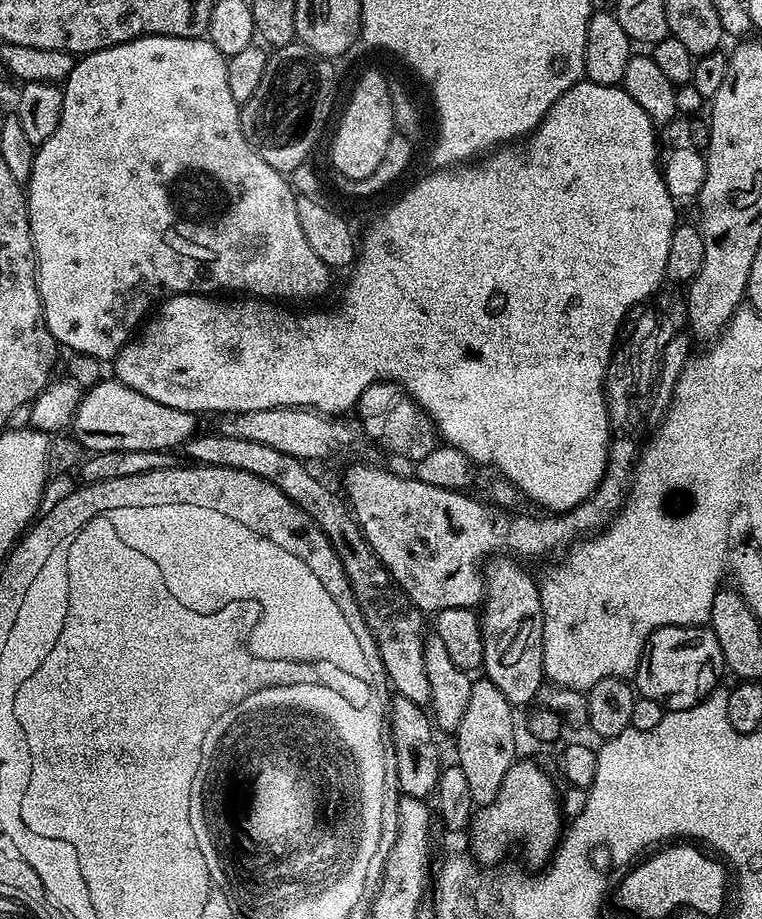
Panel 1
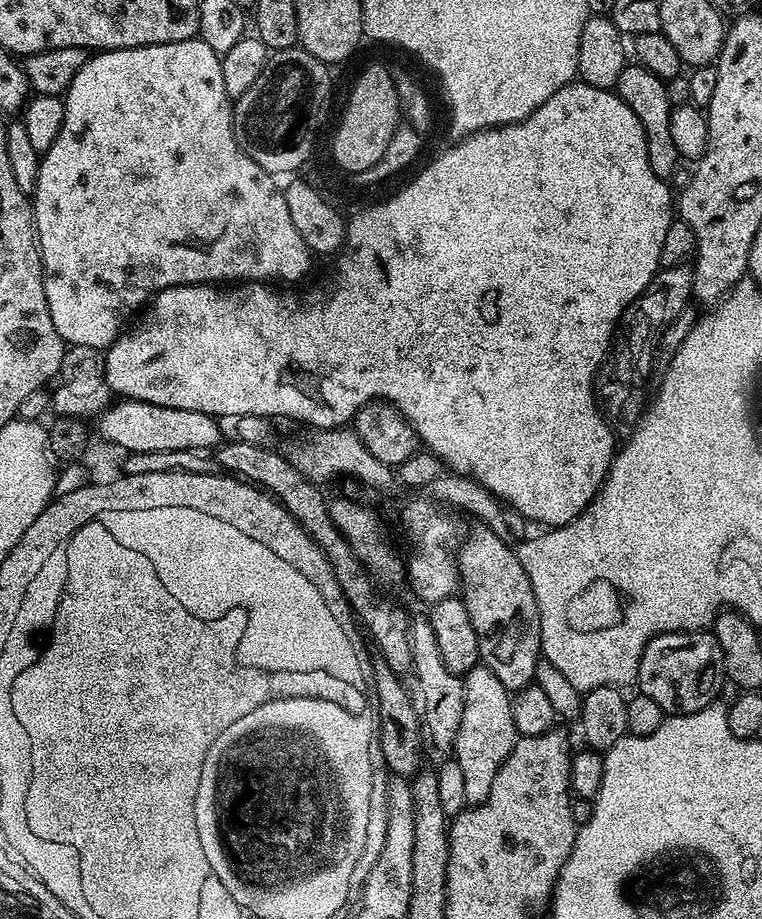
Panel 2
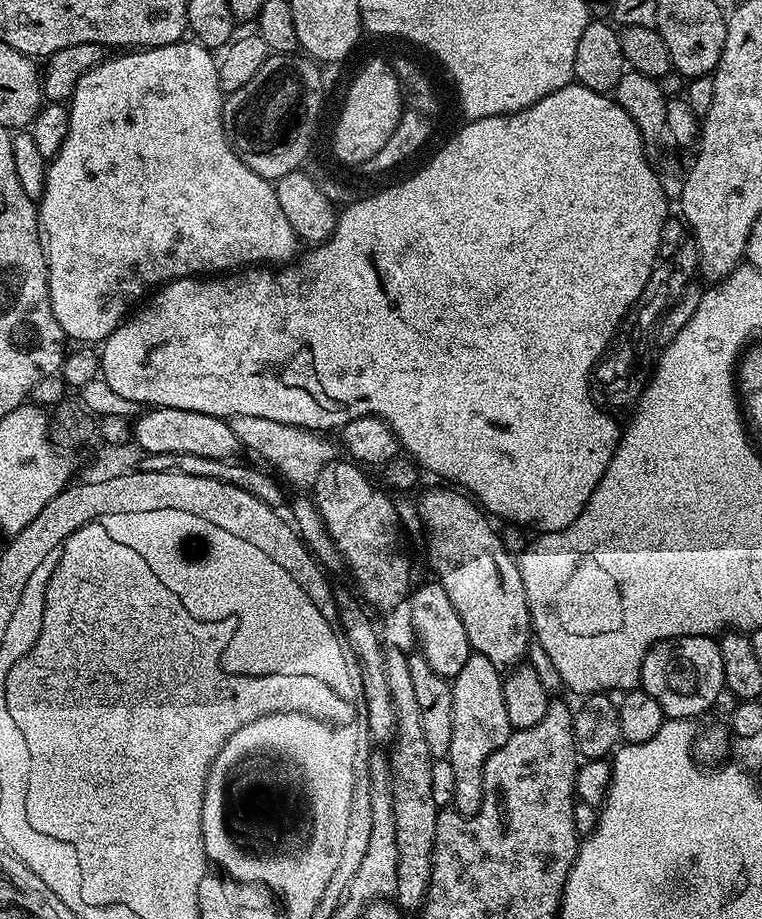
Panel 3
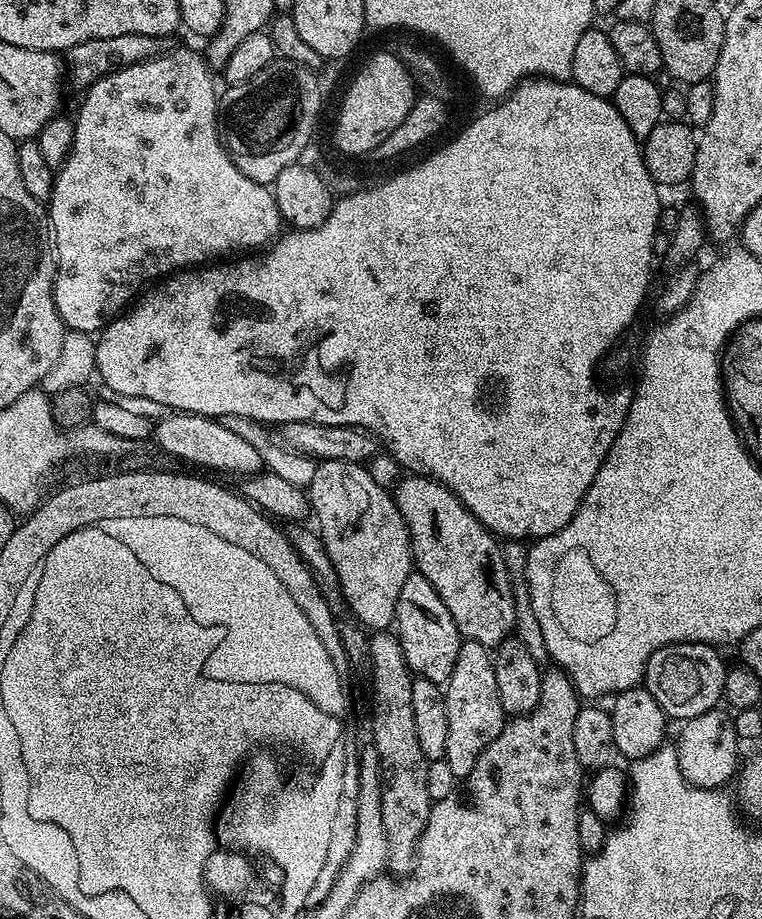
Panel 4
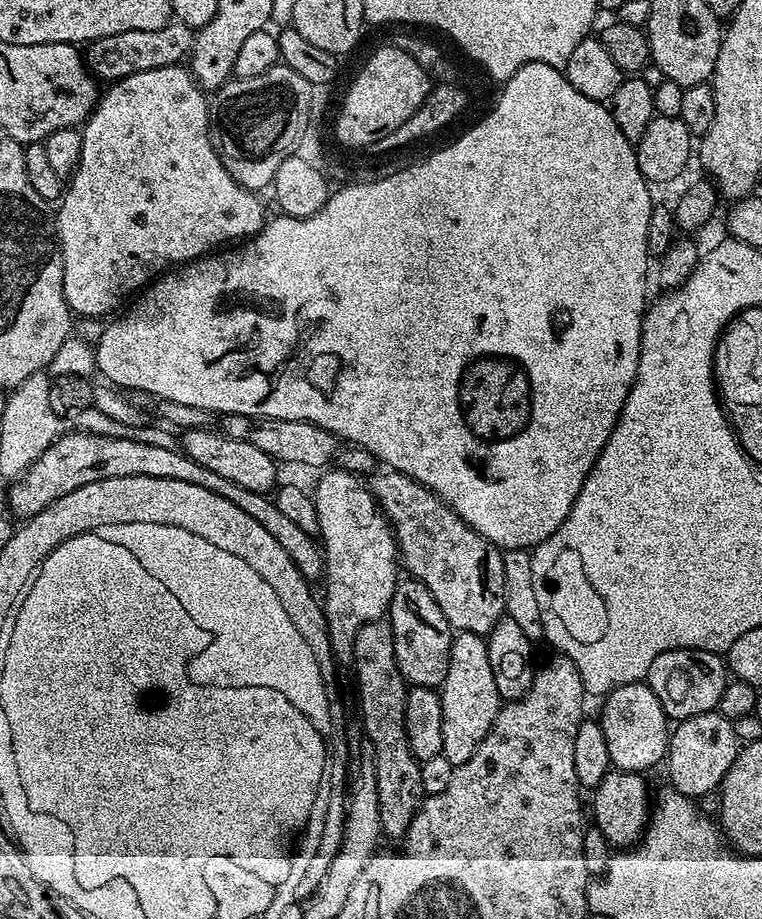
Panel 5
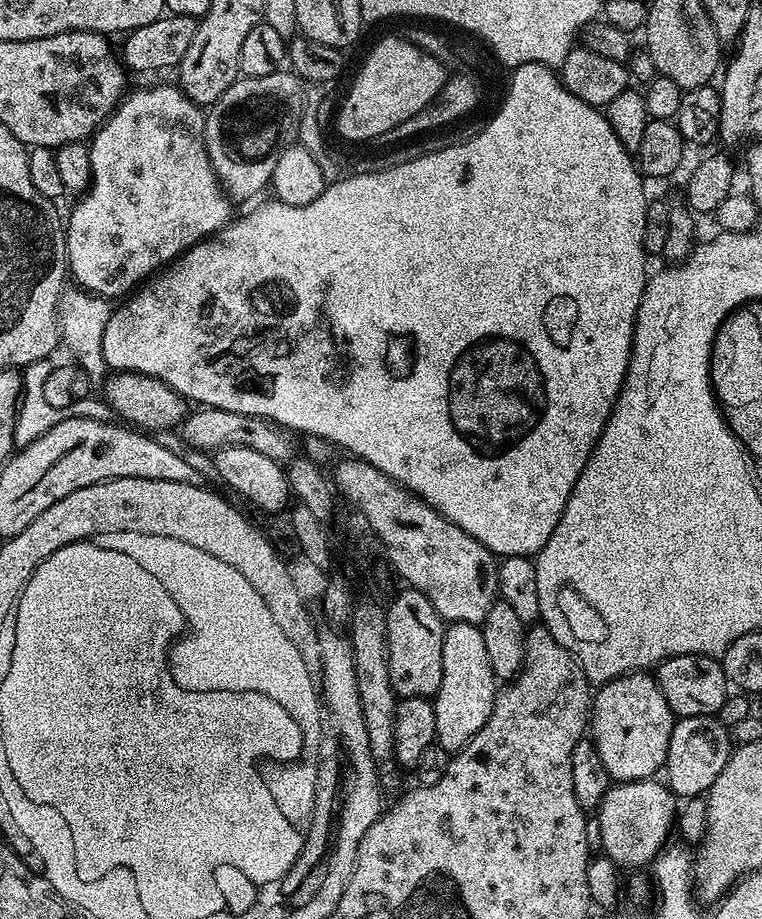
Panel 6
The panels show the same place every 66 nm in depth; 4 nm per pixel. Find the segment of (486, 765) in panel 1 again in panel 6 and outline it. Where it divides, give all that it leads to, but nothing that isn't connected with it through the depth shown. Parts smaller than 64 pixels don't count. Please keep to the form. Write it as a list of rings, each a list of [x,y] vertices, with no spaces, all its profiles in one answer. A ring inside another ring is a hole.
[[[449,623],[442,642],[442,686],[432,700],[435,743],[441,744],[450,754],[467,746],[470,738],[474,738],[490,718],[497,691],[498,681],[486,654],[483,631],[474,624]]]

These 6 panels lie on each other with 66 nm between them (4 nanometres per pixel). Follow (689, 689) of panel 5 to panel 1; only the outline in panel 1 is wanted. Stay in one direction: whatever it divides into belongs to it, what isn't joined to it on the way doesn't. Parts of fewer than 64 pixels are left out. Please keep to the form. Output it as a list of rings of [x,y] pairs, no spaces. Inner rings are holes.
[[[666,626],[656,628],[649,634],[648,647],[640,655],[640,664],[634,673],[634,688],[643,699],[653,700],[664,709],[677,712],[706,699],[721,683],[720,675],[725,675],[725,672],[722,646],[718,646],[718,638],[712,633],[711,627]]]

